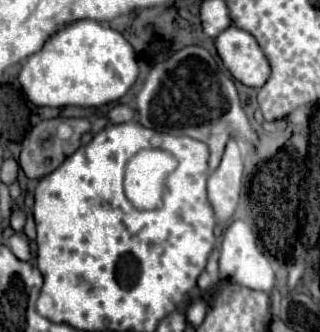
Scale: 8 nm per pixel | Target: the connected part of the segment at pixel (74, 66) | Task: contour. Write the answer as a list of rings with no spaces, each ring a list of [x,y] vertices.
[[[79,20],[59,30],[39,52],[27,58],[19,72],[19,82],[35,106],[95,108],[125,96],[137,74],[135,50],[117,30],[93,20]]]

